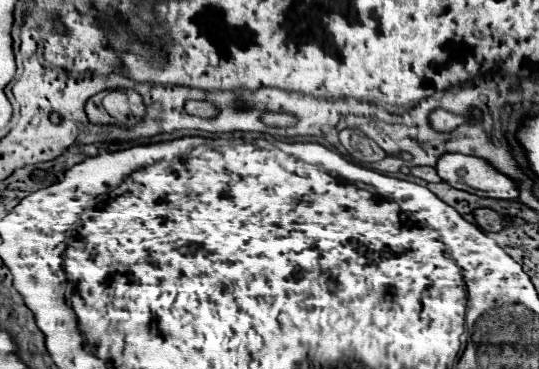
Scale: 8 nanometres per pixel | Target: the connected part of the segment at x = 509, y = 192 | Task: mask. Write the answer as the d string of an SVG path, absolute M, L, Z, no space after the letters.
M443 154L435 164L437 174L449 186L487 198L515 200L519 196L517 184L497 170L491 170L485 160L463 154Z

